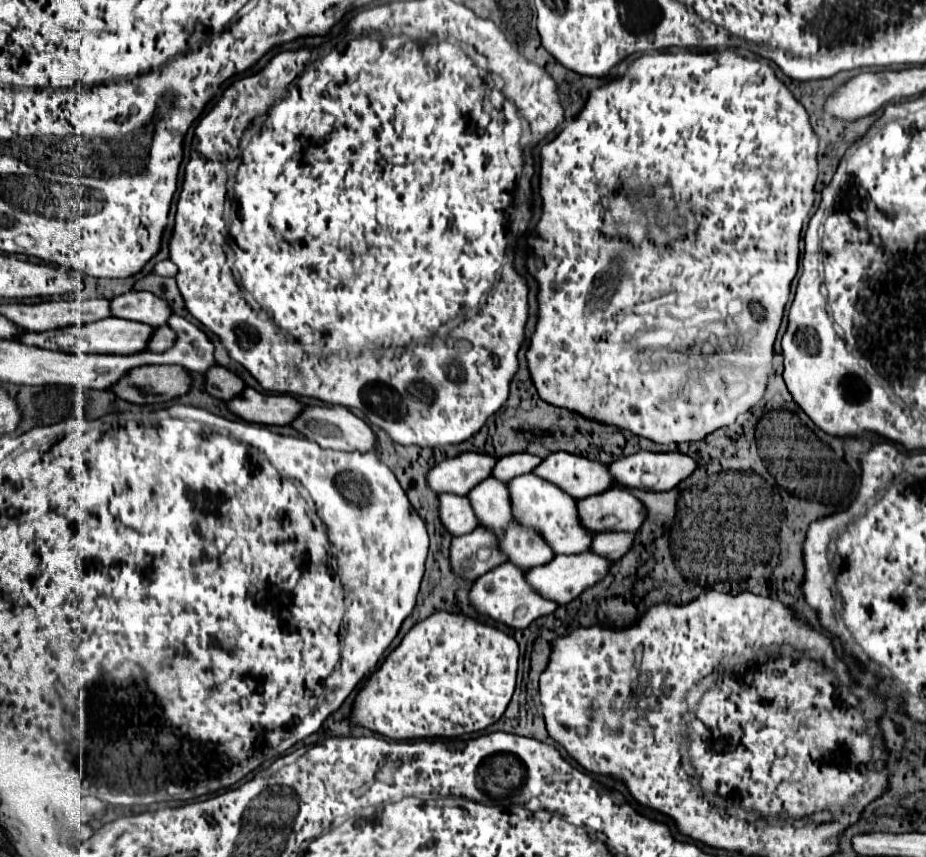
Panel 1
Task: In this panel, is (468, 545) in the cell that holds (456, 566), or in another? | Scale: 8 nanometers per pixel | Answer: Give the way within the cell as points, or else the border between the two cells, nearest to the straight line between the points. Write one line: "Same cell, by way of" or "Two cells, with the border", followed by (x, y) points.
Same cell, by way of (459, 556)

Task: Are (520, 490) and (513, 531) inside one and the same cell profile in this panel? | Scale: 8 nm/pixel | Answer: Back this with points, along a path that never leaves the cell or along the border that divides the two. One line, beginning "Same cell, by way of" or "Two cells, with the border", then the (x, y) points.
Two cells, with the border (506, 483), (513, 518), (523, 526), (532, 528), (534, 533), (540, 534), (556, 555)

